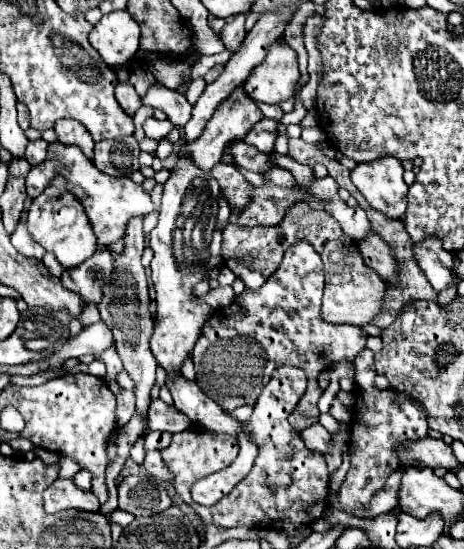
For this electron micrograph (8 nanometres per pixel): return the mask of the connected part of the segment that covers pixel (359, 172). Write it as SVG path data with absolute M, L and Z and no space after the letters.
M387 156L357 164L351 170L351 182L373 210L383 212L393 220L399 220L405 214L409 186L403 180L403 168L397 158Z

